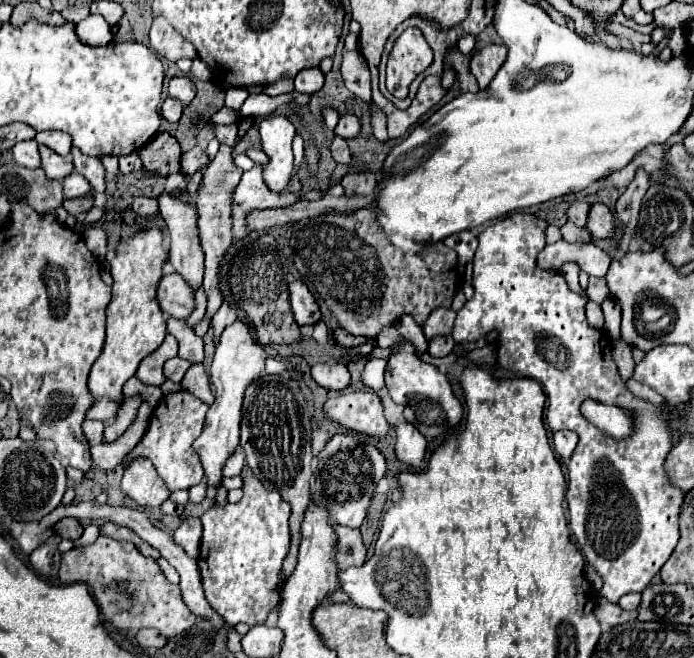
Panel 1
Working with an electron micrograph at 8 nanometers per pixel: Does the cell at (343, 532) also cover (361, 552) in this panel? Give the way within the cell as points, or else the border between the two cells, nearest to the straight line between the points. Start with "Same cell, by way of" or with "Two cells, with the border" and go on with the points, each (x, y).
Same cell, by way of (354, 540)

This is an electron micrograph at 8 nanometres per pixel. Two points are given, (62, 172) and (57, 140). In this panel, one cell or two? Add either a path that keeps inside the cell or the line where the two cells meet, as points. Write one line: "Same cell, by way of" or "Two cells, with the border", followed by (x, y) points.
Two cells, with the border (38, 144), (46, 145), (49, 149), (55, 151), (55, 153), (62, 155), (64, 158), (69, 158)

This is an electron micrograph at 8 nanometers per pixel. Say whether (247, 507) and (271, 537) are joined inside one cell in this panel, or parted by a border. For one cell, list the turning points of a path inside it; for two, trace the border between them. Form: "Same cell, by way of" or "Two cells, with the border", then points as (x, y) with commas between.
Same cell, by way of (258, 524)

